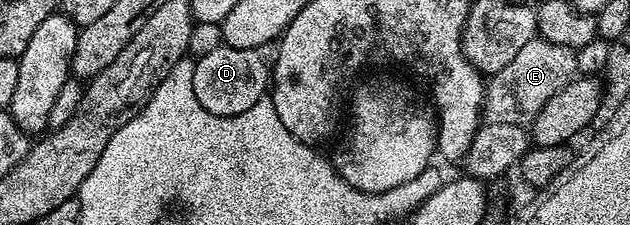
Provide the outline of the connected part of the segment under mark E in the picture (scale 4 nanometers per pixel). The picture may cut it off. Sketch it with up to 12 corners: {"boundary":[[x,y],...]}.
{"boundary":[[529,40],[485,87],[485,115],[519,123],[576,78],[575,52]]}

